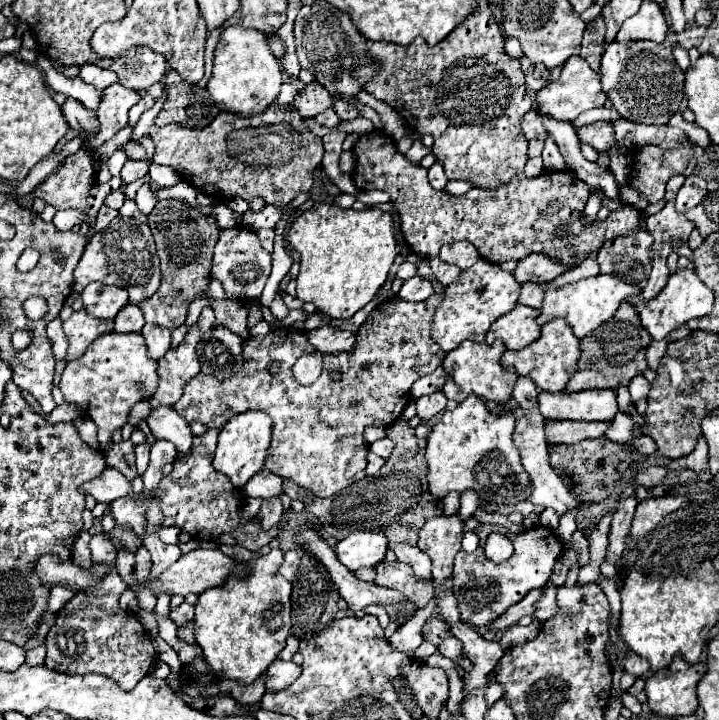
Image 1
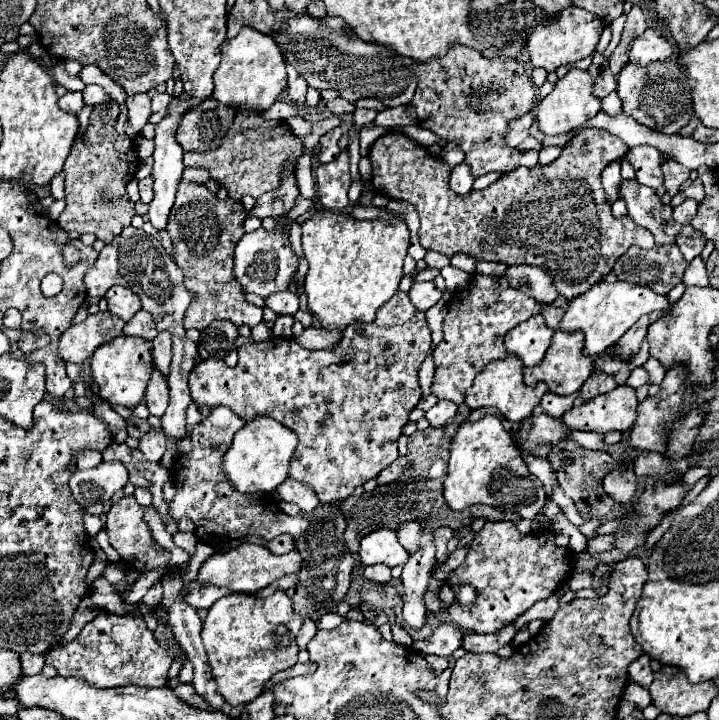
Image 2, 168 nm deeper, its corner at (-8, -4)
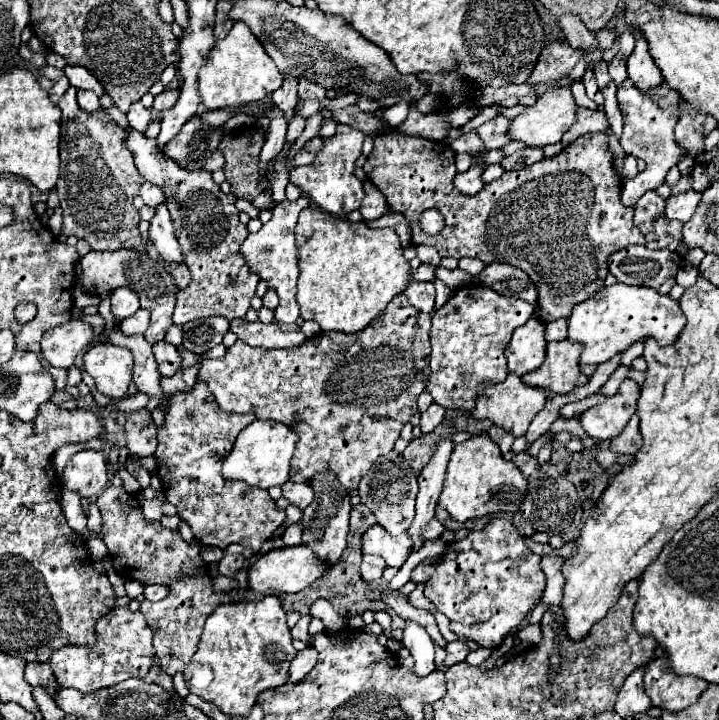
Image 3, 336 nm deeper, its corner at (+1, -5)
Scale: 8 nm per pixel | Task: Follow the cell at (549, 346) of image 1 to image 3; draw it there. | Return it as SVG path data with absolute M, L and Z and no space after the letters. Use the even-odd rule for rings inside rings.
M571 341L547 343L547 355L539 369L523 375L521 379L533 387L547 389L551 393L569 393L577 385L587 383L587 375L579 369L581 345Z

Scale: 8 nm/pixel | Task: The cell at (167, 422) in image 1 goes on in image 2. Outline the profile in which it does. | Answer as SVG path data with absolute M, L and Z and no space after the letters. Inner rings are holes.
M154 368L152 376L150 376L150 384L146 388L144 400L146 400L150 414L154 414L154 416L162 416L168 408L168 384L166 384L166 376L162 376L162 372L158 372L158 368Z

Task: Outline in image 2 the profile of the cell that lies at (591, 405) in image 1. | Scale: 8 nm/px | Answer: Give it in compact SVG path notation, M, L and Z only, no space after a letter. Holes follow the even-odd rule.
M618 386L608 394L596 396L596 400L568 410L562 422L570 428L600 434L610 430L628 432L636 420L636 406L636 390L630 386Z

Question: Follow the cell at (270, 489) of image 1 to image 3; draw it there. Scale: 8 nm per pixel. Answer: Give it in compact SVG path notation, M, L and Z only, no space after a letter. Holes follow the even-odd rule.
M287 481L281 485L281 491L283 491L283 497L289 499L289 503L299 509L305 509L313 501L313 487L309 483Z

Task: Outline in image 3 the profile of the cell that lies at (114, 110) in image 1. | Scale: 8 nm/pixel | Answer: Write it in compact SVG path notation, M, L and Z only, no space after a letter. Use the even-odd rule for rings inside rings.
M135 101L131 107L129 107L129 113L127 113L127 121L133 129L137 131L145 131L149 121L151 121L151 111L147 107L141 105L141 101Z

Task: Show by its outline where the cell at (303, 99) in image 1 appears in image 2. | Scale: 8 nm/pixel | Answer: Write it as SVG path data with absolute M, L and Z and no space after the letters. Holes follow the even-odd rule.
M336 98L336 100L332 100L332 102L326 102L324 108L326 108L328 114L332 112L332 114L336 114L336 116L340 116L340 114L354 114L354 110L356 110L356 106L350 104L350 102L344 100L344 98Z

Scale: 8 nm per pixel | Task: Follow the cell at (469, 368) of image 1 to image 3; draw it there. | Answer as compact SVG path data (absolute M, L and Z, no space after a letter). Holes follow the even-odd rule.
M509 373L505 381L497 383L497 385L491 385L491 387L485 387L485 391L475 401L475 409L473 409L471 415L475 419L491 419L497 427L507 429L515 437L521 437L521 435L525 435L525 431L529 427L529 421L537 415L537 411L543 409L545 399L547 399L545 389L525 385L515 373Z

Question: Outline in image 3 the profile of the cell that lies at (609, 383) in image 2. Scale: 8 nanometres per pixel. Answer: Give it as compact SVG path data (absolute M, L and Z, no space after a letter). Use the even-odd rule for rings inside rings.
M601 393L589 395L589 397L581 399L581 401L575 401L575 403L569 403L569 405L565 405L565 407L561 407L561 416L567 417L567 419L577 417L577 415L581 415L585 409L589 409L589 407L593 407L593 405L597 405L597 403L605 401L605 399L607 399L607 397L605 397L605 395L601 395Z

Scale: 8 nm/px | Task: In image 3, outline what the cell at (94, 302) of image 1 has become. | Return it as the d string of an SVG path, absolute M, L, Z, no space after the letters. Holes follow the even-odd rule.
M125 287L115 289L109 297L111 297L111 311L117 321L127 319L129 315L133 315L139 309L139 297Z

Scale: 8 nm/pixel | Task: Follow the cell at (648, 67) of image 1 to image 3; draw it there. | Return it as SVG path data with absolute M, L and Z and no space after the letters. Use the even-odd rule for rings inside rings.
M629 79L623 81L617 89L617 101L619 109L623 113L623 135L621 135L621 146L627 155L633 155L640 159L645 159L647 169L639 173L633 179L625 179L621 183L621 203L623 205L635 205L641 193L649 189L657 189L663 181L667 171L677 165L679 157L685 153L677 147L673 129L679 121L679 105L681 105L681 95L665 85L665 81L657 87L651 87L649 91L637 89Z

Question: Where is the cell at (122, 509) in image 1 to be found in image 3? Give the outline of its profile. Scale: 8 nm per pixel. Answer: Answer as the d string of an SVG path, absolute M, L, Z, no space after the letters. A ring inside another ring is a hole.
M195 383L193 391L177 393L173 401L169 403L169 409L165 413L165 425L157 433L157 475L163 483L163 495L169 503L173 503L179 511L179 517L189 523L195 539L199 539L201 545L211 545L225 549L231 543L241 543L243 547L251 547L253 551L259 551L261 545L269 539L269 535L285 523L287 515L283 509L275 507L275 501L269 497L265 489L249 487L241 481L229 481L221 475L221 463L229 449L233 449L235 437L253 421L253 415L227 415L219 409L219 405L213 401L213 395L209 393L207 385Z

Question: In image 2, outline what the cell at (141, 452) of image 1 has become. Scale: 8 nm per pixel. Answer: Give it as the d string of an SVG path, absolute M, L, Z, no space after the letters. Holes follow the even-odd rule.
M150 428L148 436L140 438L140 452L146 456L150 462L158 462L166 450L166 434L162 428Z

